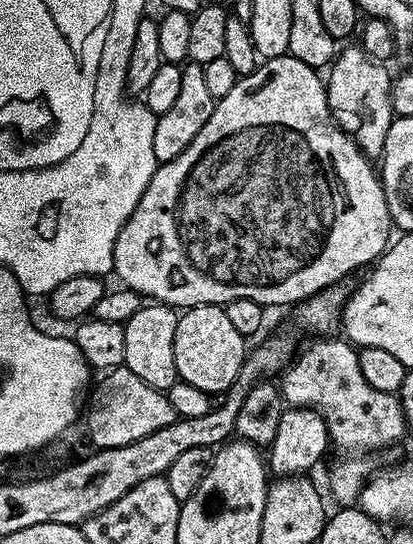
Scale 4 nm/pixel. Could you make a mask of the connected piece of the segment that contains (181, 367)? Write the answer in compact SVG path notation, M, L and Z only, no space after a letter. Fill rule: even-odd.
M192 306L179 314L177 332L173 336L173 360L182 381L201 388L206 394L219 396L239 378L243 360L249 353L248 343L233 328L226 309L221 306Z

